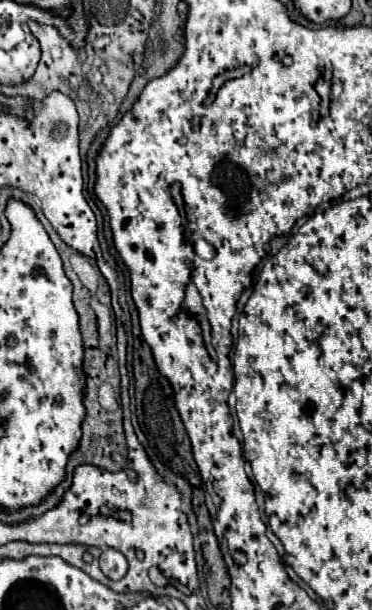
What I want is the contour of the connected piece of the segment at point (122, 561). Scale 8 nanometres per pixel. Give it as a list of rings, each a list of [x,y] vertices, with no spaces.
[[[104,549],[102,555],[100,555],[100,569],[104,571],[106,577],[118,581],[118,579],[122,579],[126,575],[128,561],[126,561],[126,557],[120,551]]]

